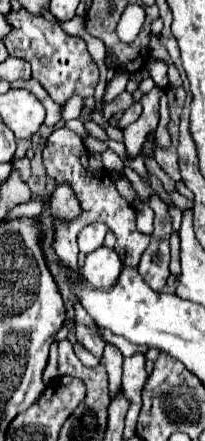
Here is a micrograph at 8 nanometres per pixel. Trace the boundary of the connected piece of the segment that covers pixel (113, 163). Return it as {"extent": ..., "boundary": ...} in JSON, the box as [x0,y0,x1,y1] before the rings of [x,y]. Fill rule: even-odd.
{"extent":[102,150,124,172],"boundary":[[[106,150],[104,154],[102,154],[102,164],[104,164],[104,168],[108,170],[108,172],[112,172],[112,170],[116,170],[116,172],[120,172],[122,168],[124,168],[124,164],[122,164],[122,160],[112,152],[112,150]]]}

